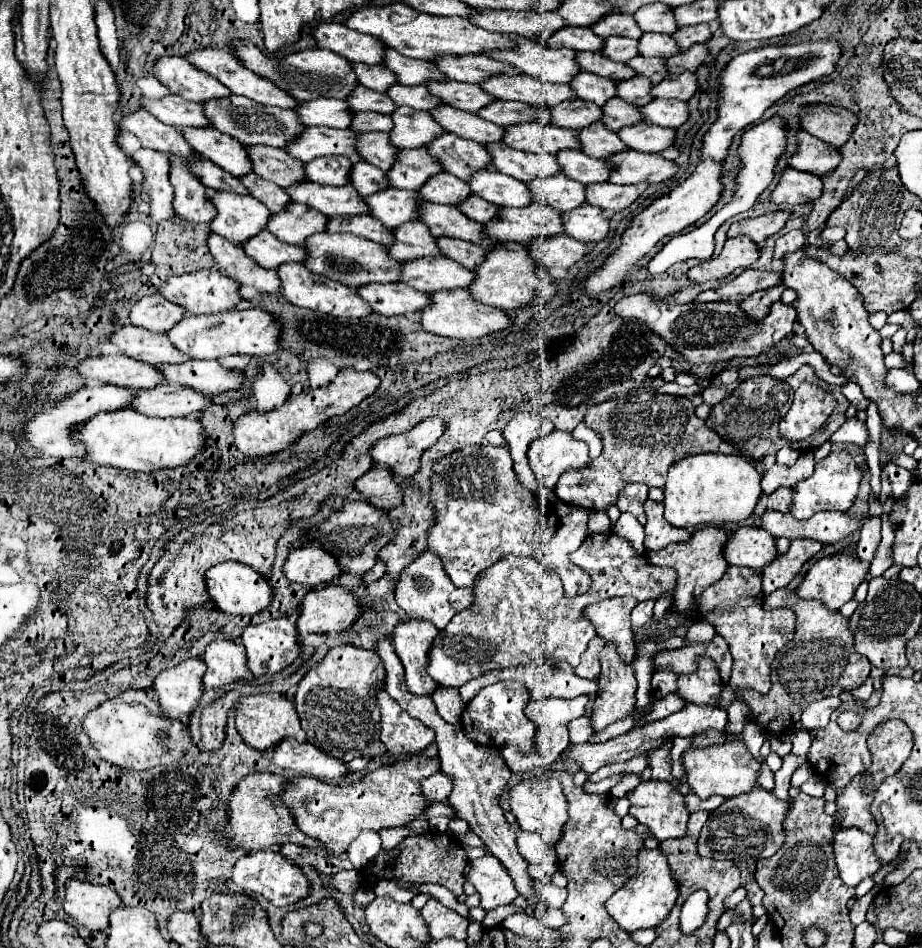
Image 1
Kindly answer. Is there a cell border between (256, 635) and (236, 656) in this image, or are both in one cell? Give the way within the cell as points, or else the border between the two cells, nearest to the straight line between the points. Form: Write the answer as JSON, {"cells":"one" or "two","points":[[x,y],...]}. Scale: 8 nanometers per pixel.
{"cells":"two","points":[[240,641],[246,650],[246,667],[250,670],[250,673],[252,673],[253,677]]}

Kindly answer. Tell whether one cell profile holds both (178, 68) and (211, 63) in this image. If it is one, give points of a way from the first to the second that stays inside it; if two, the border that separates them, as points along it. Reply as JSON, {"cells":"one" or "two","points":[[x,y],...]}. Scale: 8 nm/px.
{"cells":"two","points":[[185,58],[194,67],[205,71],[207,74],[214,75],[233,94]]}

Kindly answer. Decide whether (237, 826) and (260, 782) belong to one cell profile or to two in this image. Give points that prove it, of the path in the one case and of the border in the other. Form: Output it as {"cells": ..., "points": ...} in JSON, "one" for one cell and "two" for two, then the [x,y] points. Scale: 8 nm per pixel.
{"cells":"one","points":[[249,804]]}

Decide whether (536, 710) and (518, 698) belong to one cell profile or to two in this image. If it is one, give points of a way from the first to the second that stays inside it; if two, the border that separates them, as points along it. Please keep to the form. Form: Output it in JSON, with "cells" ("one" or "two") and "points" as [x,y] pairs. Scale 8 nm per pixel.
{"cells":"two","points":[[500,749],[505,745],[514,745],[515,749],[519,749],[522,754],[528,754],[534,750],[536,725],[524,713],[526,705],[531,700]]}

